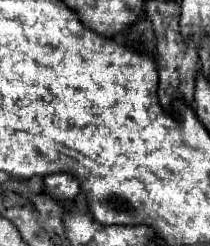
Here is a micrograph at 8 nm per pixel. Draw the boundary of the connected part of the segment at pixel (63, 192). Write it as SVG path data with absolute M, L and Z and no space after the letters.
M64 172L46 176L44 184L46 184L46 192L52 194L52 198L56 200L74 200L76 194L80 192L80 182Z

